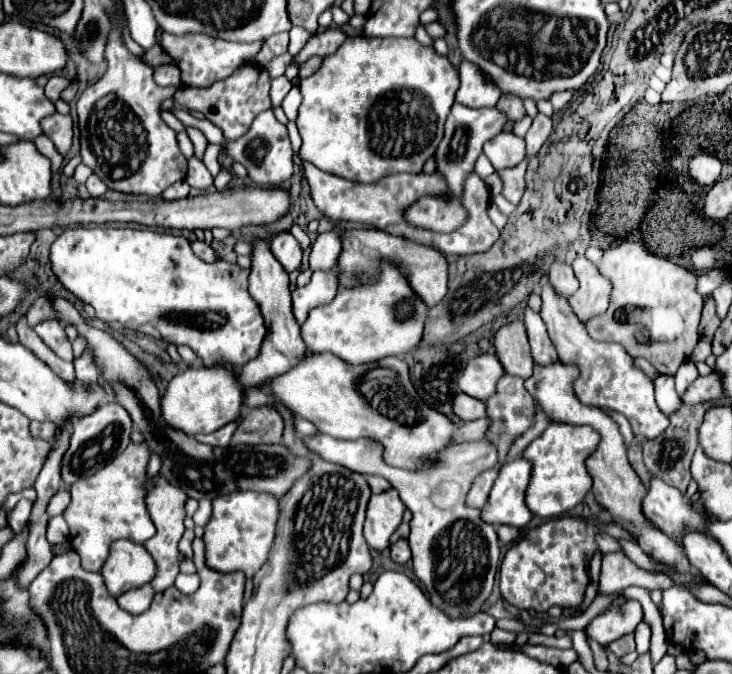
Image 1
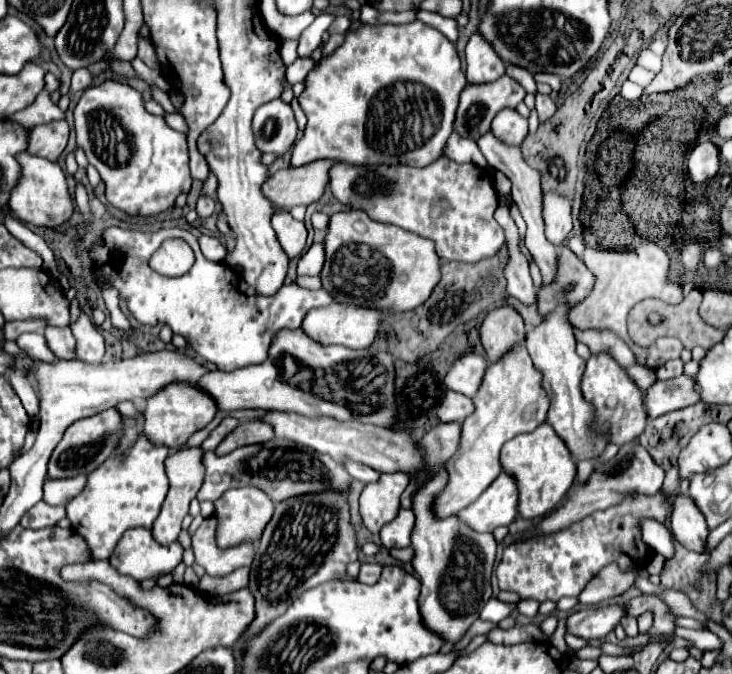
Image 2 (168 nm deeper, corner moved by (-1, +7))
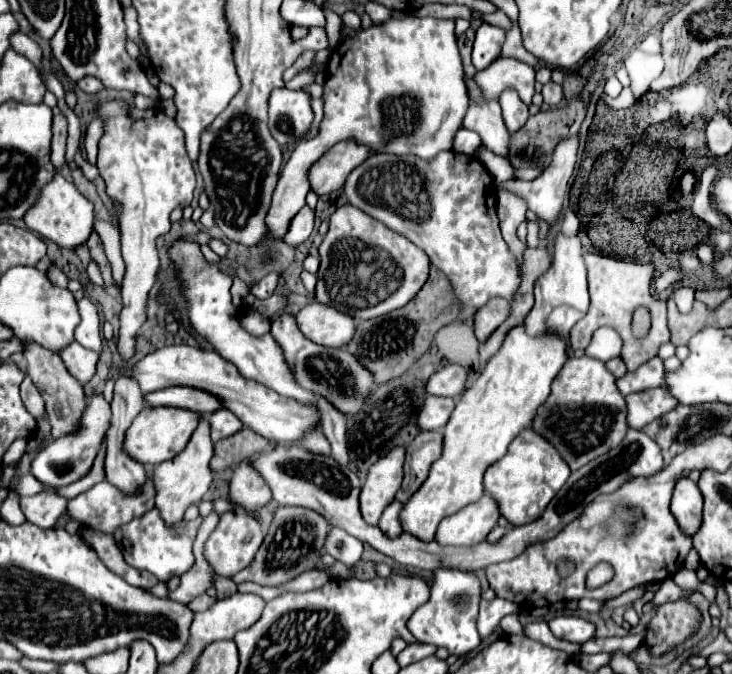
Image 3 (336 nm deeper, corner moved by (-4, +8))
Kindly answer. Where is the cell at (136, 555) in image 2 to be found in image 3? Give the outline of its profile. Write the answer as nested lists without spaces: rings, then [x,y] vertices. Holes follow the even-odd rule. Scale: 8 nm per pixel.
[[[153,508],[147,514],[143,514],[141,518],[131,520],[129,524],[117,528],[113,538],[129,566],[133,566],[137,570],[149,570],[153,576],[157,576],[157,580],[167,582],[171,576],[181,576],[183,572],[187,572],[193,566],[195,558],[193,558],[191,546],[193,546],[199,524],[201,524],[201,518],[193,520],[193,522],[181,522],[173,528],[167,528],[159,516],[159,510]]]

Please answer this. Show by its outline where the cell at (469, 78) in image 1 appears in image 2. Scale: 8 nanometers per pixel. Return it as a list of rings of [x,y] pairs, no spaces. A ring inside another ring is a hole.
[[[474,33],[466,45],[466,79],[468,83],[490,83],[506,71],[504,61],[492,51],[492,45]]]

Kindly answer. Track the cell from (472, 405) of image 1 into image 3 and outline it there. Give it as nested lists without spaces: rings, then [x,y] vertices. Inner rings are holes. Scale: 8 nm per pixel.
[[[427,396],[423,410],[419,410],[417,422],[421,430],[441,430],[455,410],[455,398],[445,396]]]

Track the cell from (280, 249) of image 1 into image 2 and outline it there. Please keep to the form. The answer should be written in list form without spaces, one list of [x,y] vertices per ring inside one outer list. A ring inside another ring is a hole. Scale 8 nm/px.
[[[280,209],[274,213],[272,217],[272,227],[278,235],[278,241],[284,249],[284,253],[294,259],[302,253],[304,245],[306,245],[306,227],[302,221],[296,221],[290,211]]]

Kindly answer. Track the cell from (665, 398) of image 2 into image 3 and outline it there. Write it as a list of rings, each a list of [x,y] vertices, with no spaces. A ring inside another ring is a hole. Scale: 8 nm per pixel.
[[[659,386],[659,388],[651,388],[651,390],[643,390],[643,392],[635,392],[627,396],[627,422],[631,428],[643,428],[645,424],[649,424],[651,420],[667,414],[669,410],[673,410],[679,404],[679,400],[675,400],[669,392],[667,386]]]

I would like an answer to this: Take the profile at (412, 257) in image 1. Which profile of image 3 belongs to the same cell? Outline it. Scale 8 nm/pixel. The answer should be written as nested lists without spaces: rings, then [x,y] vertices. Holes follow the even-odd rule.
[[[345,204],[331,214],[329,232],[319,246],[319,256],[321,256],[321,266],[317,272],[319,280],[317,280],[315,298],[321,304],[329,304],[359,320],[377,318],[407,306],[427,282],[429,268],[431,268],[427,254],[419,246],[415,246],[411,240],[403,238],[401,234],[389,230],[387,226],[383,226],[381,222],[377,222],[375,218],[371,218],[369,214],[365,214],[363,210],[351,204]]]

